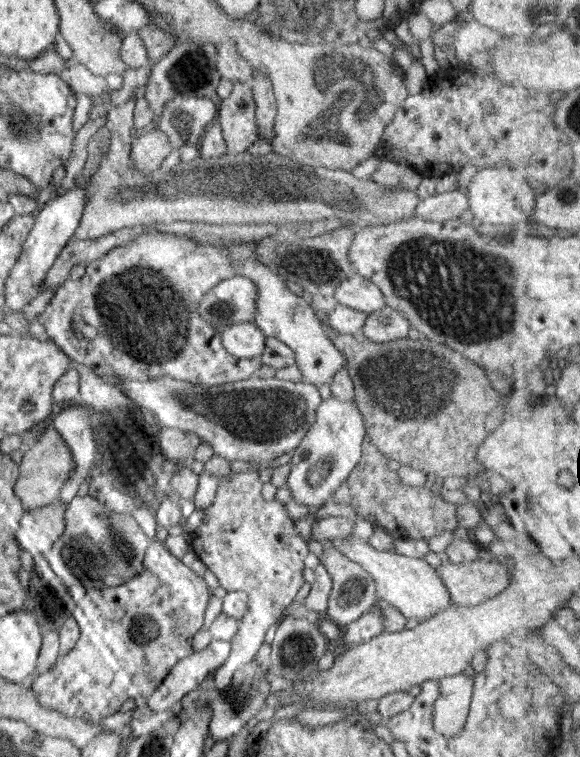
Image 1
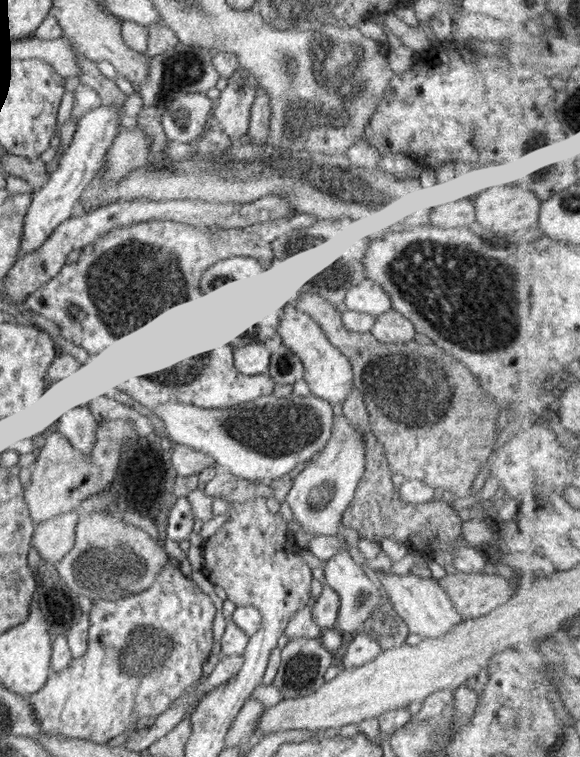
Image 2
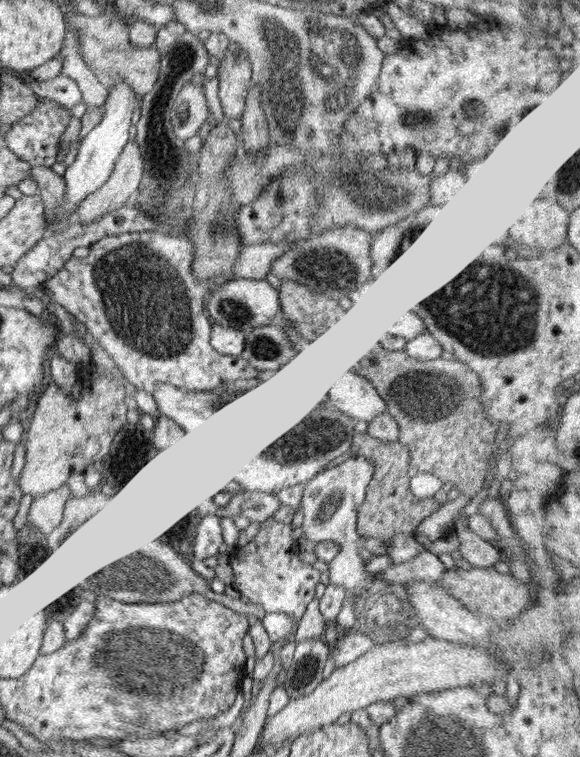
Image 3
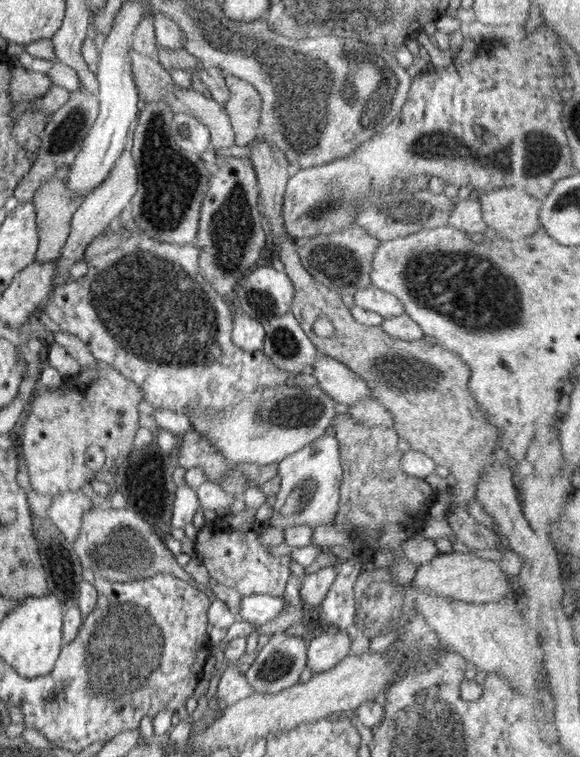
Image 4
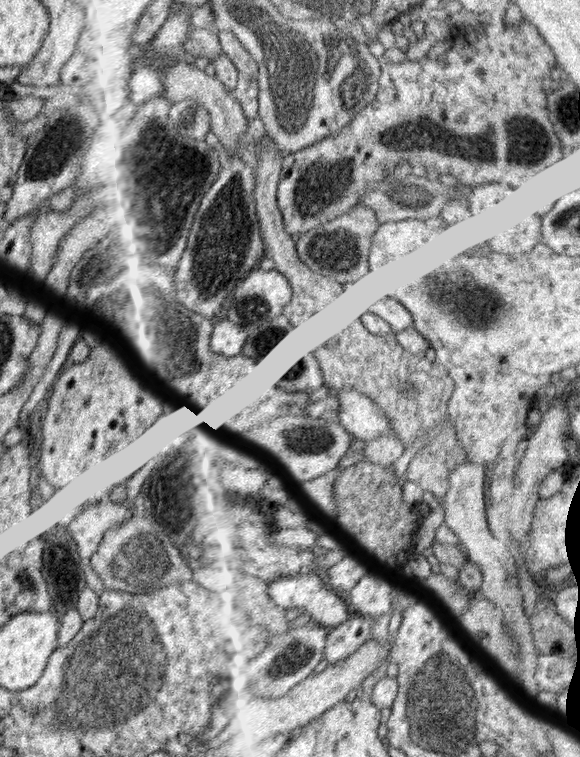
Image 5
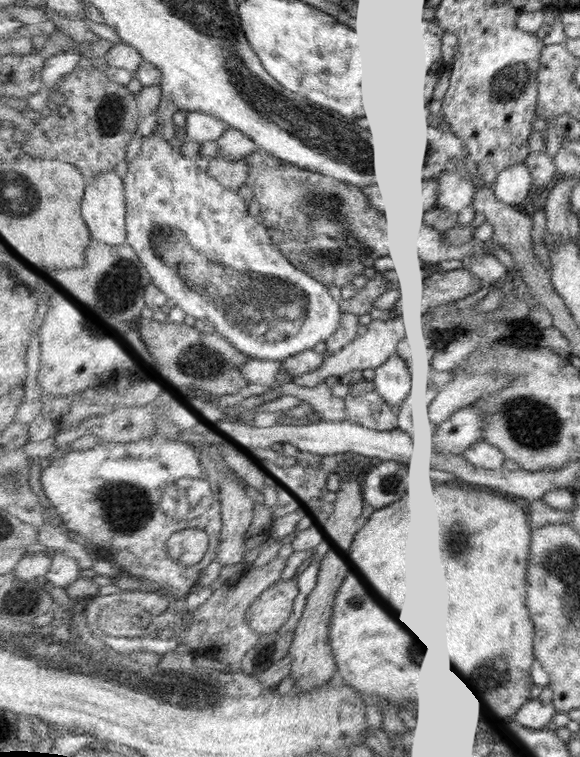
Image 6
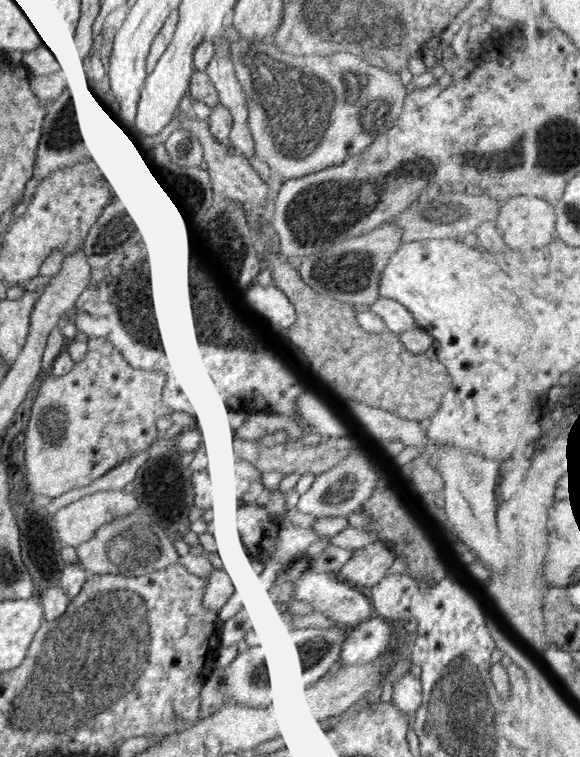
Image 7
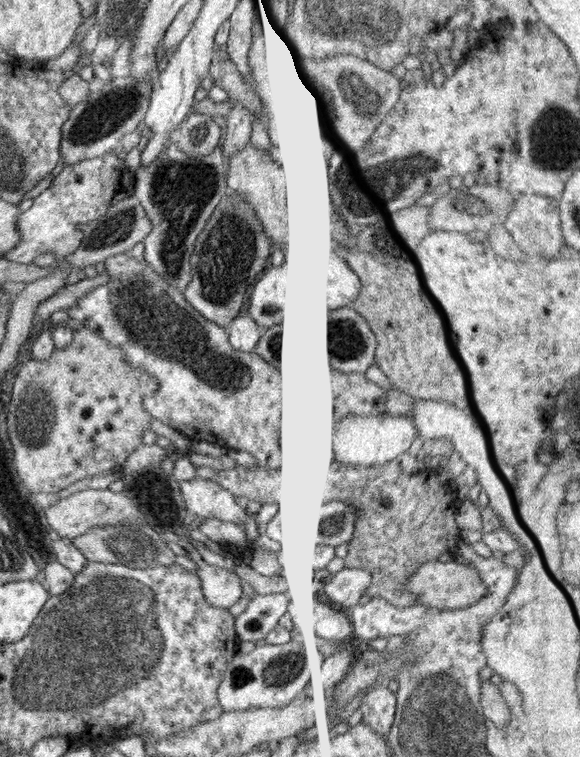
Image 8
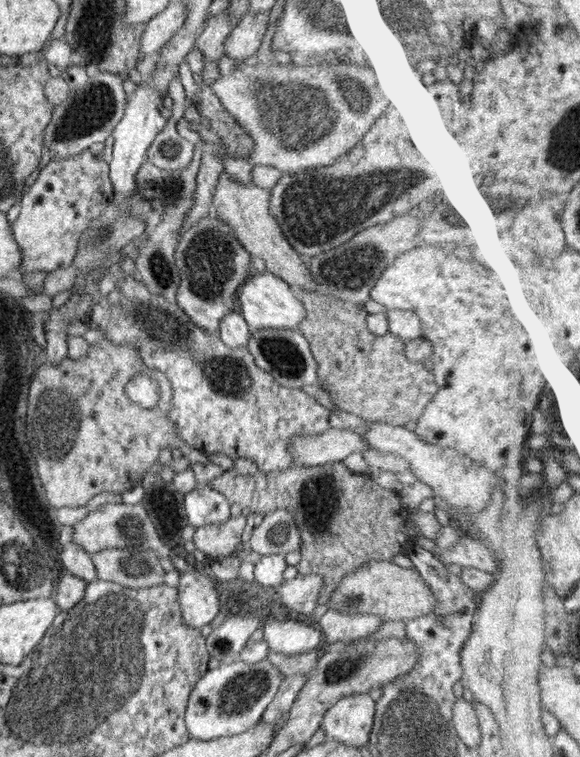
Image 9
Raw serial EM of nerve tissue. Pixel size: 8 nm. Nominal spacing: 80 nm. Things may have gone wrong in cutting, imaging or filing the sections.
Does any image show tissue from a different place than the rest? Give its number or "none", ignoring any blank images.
6

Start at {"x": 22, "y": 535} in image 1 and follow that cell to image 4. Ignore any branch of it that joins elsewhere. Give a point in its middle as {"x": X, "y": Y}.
{"x": 67, "y": 512}

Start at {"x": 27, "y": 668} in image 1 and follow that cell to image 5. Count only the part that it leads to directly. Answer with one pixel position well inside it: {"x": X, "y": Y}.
{"x": 17, "y": 655}

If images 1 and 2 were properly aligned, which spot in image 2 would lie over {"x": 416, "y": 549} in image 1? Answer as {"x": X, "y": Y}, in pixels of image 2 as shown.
{"x": 423, "y": 563}

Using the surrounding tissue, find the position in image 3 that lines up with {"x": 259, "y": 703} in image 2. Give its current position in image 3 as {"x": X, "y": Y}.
{"x": 279, "y": 703}

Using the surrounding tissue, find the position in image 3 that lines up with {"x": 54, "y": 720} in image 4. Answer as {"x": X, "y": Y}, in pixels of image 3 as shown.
{"x": 27, "y": 717}

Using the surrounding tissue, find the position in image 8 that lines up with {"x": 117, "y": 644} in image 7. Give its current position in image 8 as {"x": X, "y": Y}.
{"x": 127, "y": 627}

